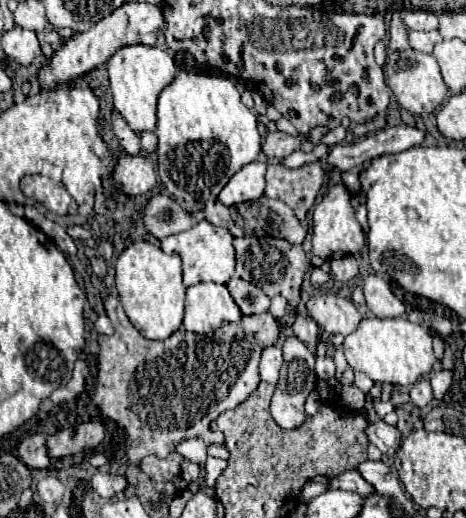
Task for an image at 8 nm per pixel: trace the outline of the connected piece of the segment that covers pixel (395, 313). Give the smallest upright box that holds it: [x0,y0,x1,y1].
[364,275,406,317]

